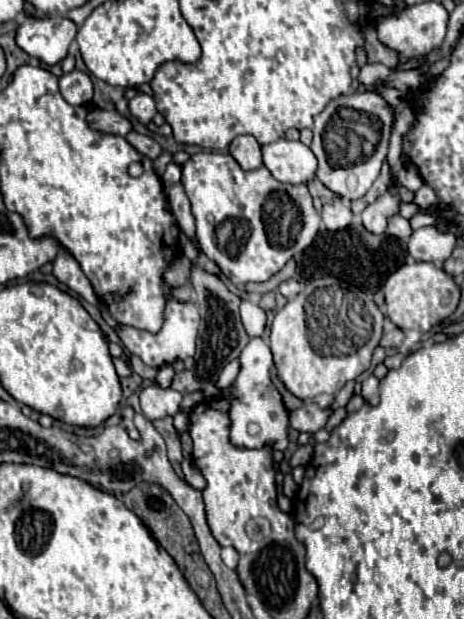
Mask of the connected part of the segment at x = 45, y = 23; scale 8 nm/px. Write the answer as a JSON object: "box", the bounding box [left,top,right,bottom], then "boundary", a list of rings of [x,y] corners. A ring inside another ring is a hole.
{"box":[17,16,77,66],"boundary":[[[27,16],[17,30],[17,46],[29,56],[39,58],[47,66],[63,62],[71,42],[77,36],[77,26],[63,16],[33,18]]]}

